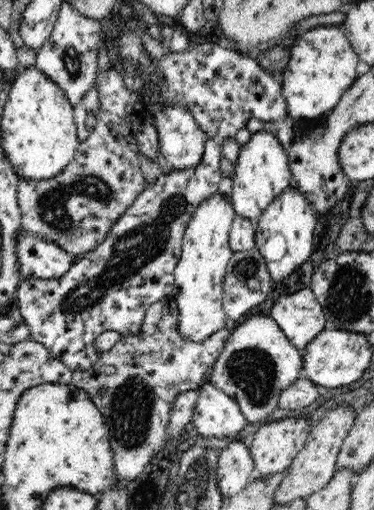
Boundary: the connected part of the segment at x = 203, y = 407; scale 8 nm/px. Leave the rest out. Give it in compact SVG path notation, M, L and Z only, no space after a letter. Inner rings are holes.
M207 381L198 389L193 423L202 437L233 437L244 429L247 421L234 398Z

